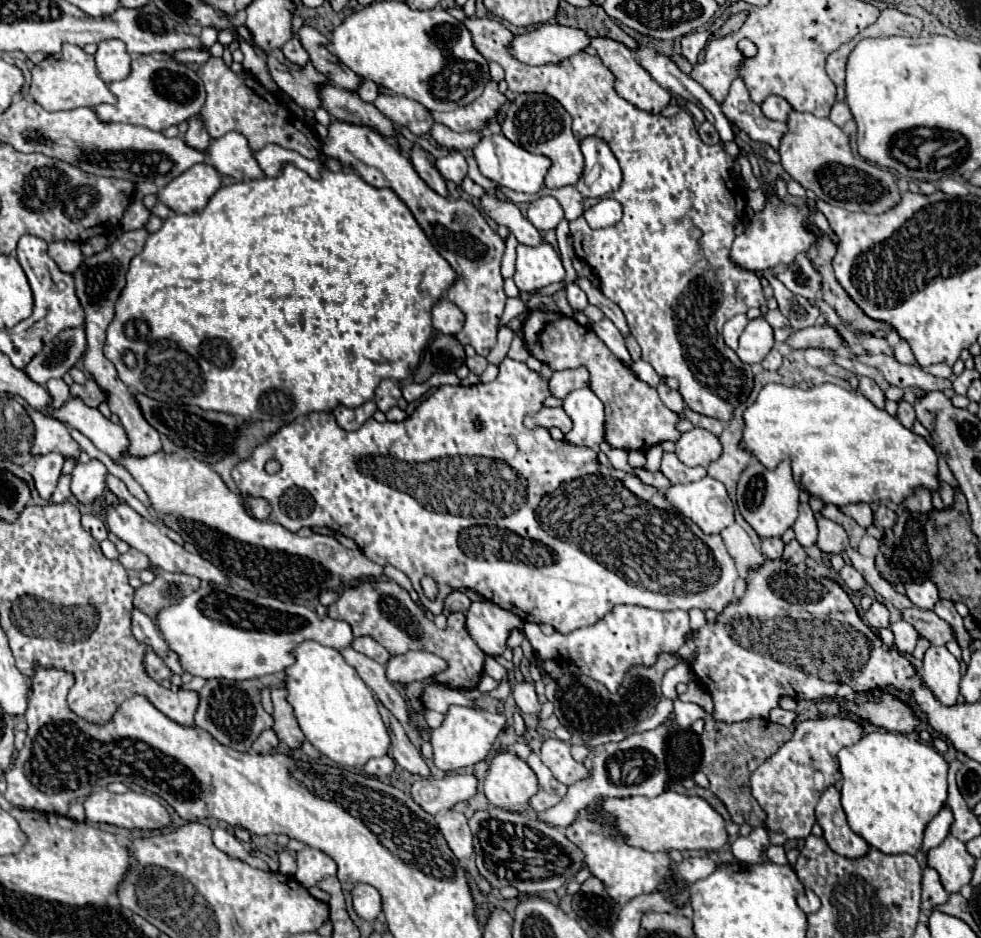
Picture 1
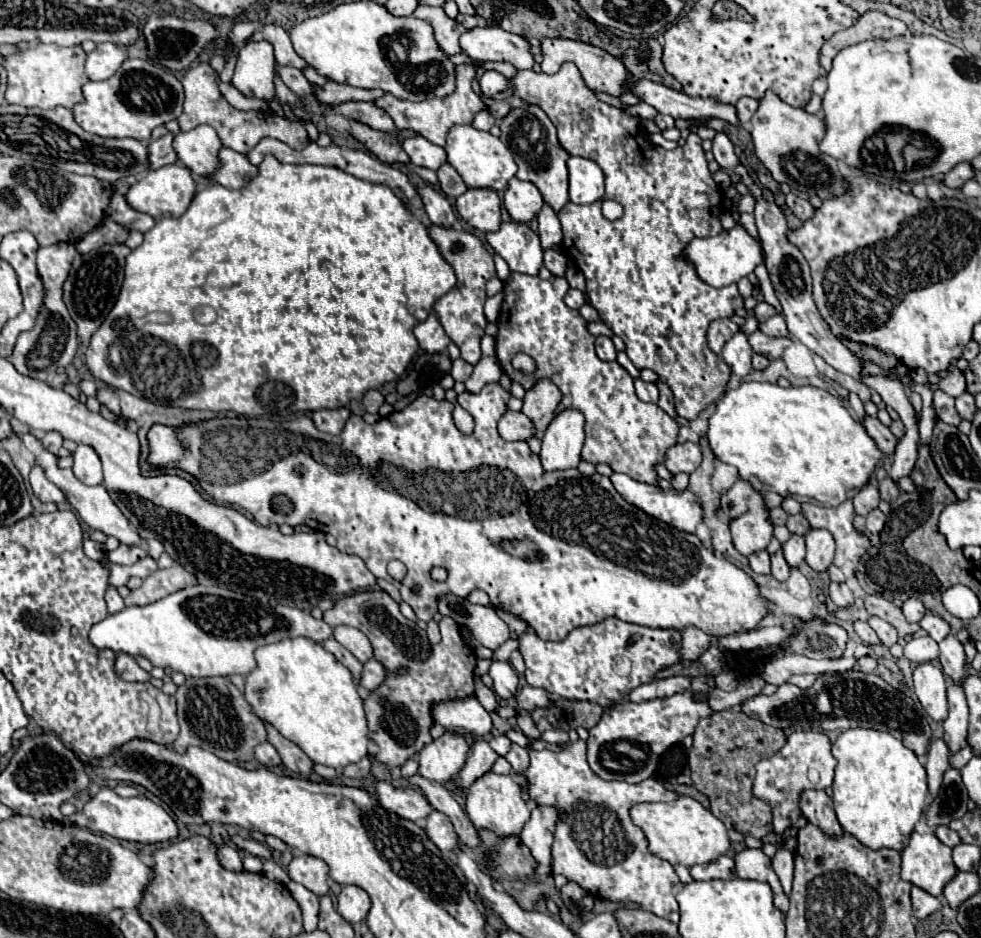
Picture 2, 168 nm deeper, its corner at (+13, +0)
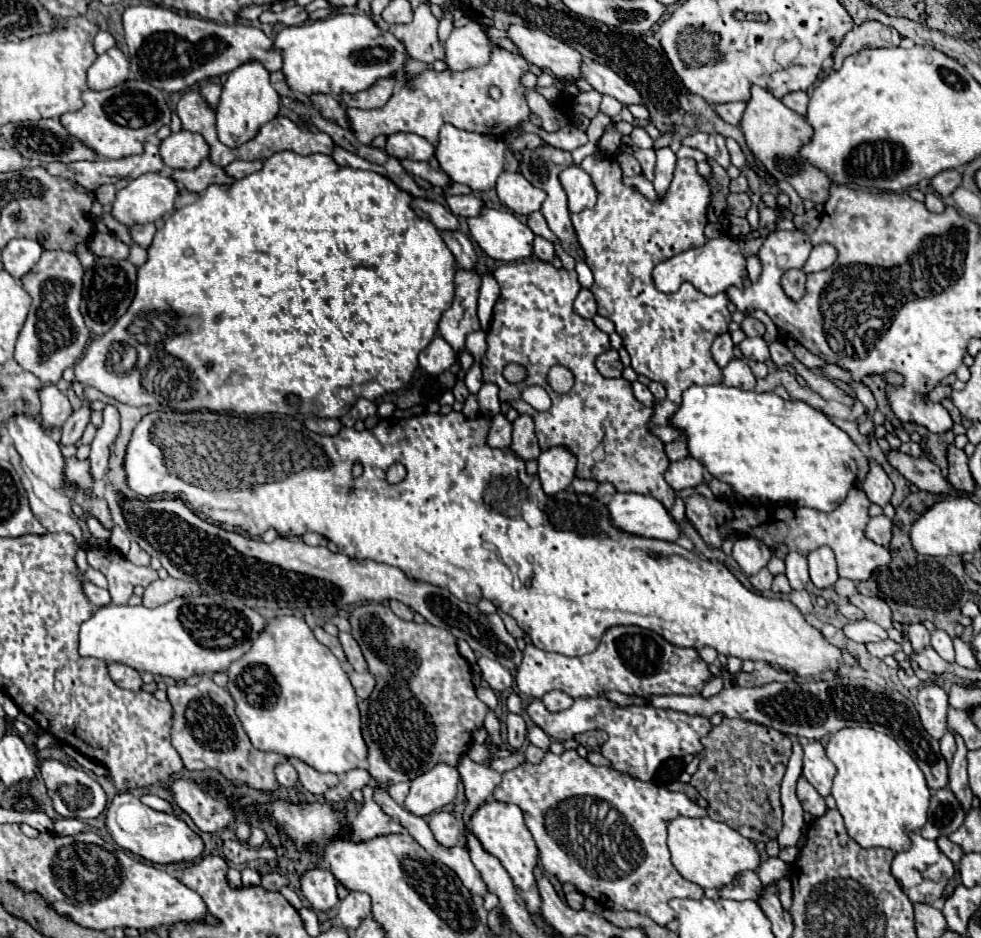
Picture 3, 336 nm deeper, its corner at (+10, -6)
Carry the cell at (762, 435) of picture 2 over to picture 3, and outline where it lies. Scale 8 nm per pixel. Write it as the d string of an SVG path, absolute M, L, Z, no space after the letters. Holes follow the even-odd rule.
M726 384L690 386L672 426L688 438L690 456L756 504L836 510L850 488L860 488L870 470L858 444L826 414L802 400L782 400L774 392L746 392Z

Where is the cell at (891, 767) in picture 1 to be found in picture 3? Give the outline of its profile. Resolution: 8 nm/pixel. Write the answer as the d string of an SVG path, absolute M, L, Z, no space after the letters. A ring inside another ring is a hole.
M844 728L830 736L826 754L838 768L832 796L844 818L848 836L862 848L890 848L906 852L910 832L920 830L928 820L930 790L918 764L896 740L872 728Z

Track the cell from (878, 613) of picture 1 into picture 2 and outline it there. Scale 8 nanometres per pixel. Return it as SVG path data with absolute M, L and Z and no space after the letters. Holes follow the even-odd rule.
M855 622L855 632L857 632L857 636L865 642L865 644L869 644L869 646L879 646L881 644L881 640L877 638L877 634L869 628L869 624L867 622Z

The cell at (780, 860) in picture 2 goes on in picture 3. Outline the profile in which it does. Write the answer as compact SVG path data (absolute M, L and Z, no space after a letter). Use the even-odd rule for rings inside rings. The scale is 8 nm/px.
M794 740L794 752L790 756L782 786L780 786L780 800L782 800L782 810L784 810L784 826L778 834L778 844L780 848L796 846L802 826L804 826L804 810L800 800L796 798L796 780L800 778L802 772L802 746Z

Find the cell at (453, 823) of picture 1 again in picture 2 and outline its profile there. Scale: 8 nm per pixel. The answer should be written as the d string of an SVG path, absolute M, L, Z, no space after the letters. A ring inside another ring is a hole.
M437 810L427 816L427 836L439 850L455 850L457 848L457 834L449 818Z

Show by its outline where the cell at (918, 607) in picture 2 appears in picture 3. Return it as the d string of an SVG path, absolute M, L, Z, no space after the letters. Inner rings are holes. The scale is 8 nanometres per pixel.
M910 624L908 626L908 636L910 636L910 642L912 642L916 652L930 644L930 632L926 630L924 624Z

